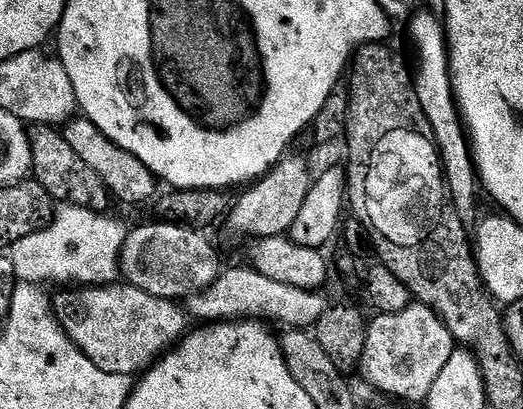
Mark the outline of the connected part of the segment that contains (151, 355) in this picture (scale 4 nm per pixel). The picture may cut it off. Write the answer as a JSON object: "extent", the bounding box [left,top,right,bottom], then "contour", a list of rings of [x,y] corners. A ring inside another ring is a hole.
{"extent":[53,281,189,376],"contour":[[[116,281],[106,285],[79,285],[74,289],[63,289],[53,299],[53,311],[63,331],[81,349],[83,355],[105,369],[105,373],[138,376],[147,370],[156,359],[167,354],[189,330],[189,316],[178,302],[158,299],[145,289],[137,289],[132,283]]]}

